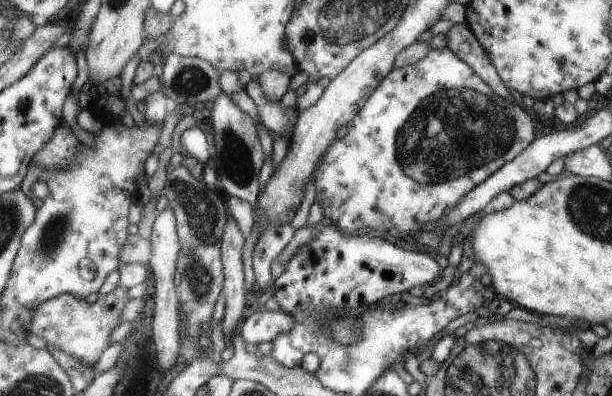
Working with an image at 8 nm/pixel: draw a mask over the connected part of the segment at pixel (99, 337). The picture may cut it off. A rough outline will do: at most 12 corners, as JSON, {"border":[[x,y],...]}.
{"border":[[128,289],[46,300],[28,331],[93,369]]}

